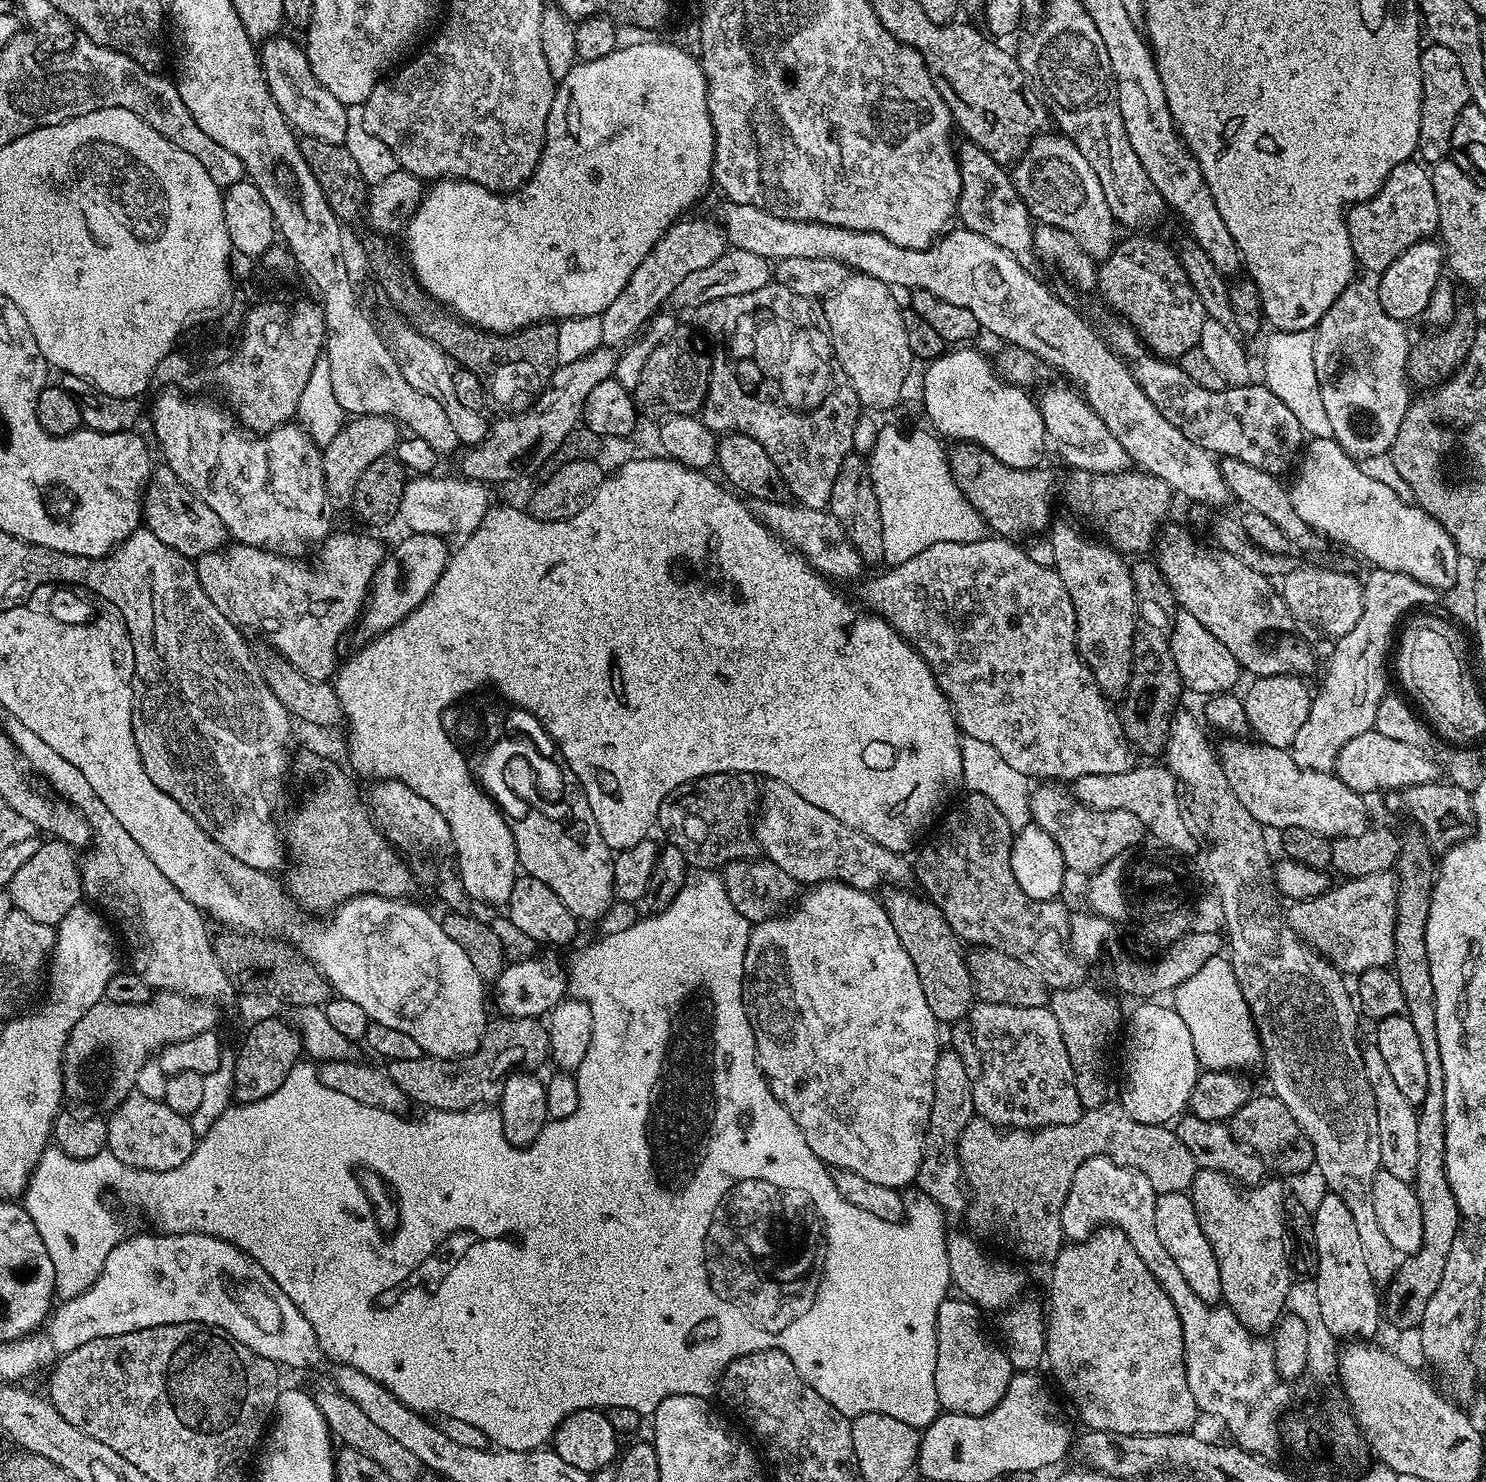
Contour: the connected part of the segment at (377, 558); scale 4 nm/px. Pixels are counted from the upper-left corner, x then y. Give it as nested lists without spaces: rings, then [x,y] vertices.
[[[337,531],[329,535],[328,539],[319,545],[320,551],[320,568],[311,568],[308,564],[303,564],[303,559],[285,556],[270,552],[266,548],[259,548],[258,546],[250,546],[249,544],[242,544],[239,542],[232,542],[219,552],[207,552],[201,556],[195,557],[194,563],[196,565],[196,573],[198,574],[198,582],[202,586],[202,590],[206,590],[206,594],[210,598],[210,602],[214,602],[214,606],[218,606],[218,610],[222,610],[222,614],[230,617],[233,624],[239,626],[241,629],[257,628],[270,643],[273,644],[275,651],[284,659],[288,660],[294,665],[299,672],[310,681],[324,682],[329,679],[337,671],[338,659],[336,660],[336,647],[340,644],[340,635],[344,631],[351,629],[356,621],[360,618],[360,613],[364,610],[364,605],[368,599],[368,590],[372,586],[372,579],[378,570],[381,562],[386,555],[386,548],[383,548],[378,541],[372,536],[363,536],[362,533]]]

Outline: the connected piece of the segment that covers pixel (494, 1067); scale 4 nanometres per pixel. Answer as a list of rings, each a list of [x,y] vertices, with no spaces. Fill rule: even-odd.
[[[501,1015],[501,1020],[493,1019],[484,1032],[478,1050],[468,1056],[458,1056],[454,1060],[443,1060],[437,1056],[423,1055],[418,1060],[406,1062],[391,1061],[387,1065],[388,1077],[408,1095],[409,1101],[414,1105],[425,1104],[423,1107],[437,1112],[465,1112],[471,1108],[499,1105],[500,1095],[504,1092],[506,1077],[516,1069],[536,1070],[544,1060],[549,1059],[549,1034],[547,1025],[538,1018]]]

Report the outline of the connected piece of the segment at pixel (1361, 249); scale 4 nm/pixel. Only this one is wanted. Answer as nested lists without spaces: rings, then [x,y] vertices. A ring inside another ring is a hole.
[[[1416,158],[1394,166],[1384,185],[1369,200],[1347,209],[1346,219],[1357,265],[1373,274],[1384,272],[1410,246],[1437,235],[1438,198],[1434,198],[1431,171]]]

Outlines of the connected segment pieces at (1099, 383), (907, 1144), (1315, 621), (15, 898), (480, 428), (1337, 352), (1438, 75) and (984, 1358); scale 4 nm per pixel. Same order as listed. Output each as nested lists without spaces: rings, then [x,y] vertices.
[[[731,202],[725,205],[724,213],[718,216],[718,220],[726,229],[726,240],[731,247],[750,250],[750,254],[758,254],[770,262],[794,257],[833,259],[844,264],[853,273],[878,278],[879,282],[888,284],[893,290],[921,288],[934,294],[934,298],[942,302],[950,302],[950,306],[962,306],[962,310],[970,310],[970,314],[978,318],[985,333],[997,336],[998,339],[1004,340],[1000,342],[1007,345],[1033,352],[1045,365],[1053,364],[1054,367],[1077,376],[1081,386],[1088,391],[1084,396],[1086,402],[1124,446],[1124,450],[1137,467],[1151,473],[1152,476],[1162,478],[1175,493],[1181,493],[1194,502],[1220,506],[1228,500],[1231,501],[1231,491],[1221,474],[1217,457],[1204,447],[1198,446],[1196,442],[1192,442],[1186,434],[1182,434],[1176,426],[1167,422],[1138,386],[1127,364],[1106,346],[1097,329],[1091,328],[1070,305],[1052,296],[1051,290],[1032,276],[1034,274],[1029,269],[1022,267],[1002,246],[994,246],[990,238],[982,238],[982,234],[974,234],[966,227],[956,226],[945,232],[928,248],[907,248],[890,242],[890,238],[882,238],[882,234],[866,230],[846,230],[840,226],[826,226],[809,220],[778,218],[778,214],[770,214],[758,206]]]
[[[840,880],[816,883],[805,892],[795,901],[796,909],[789,916],[777,914],[760,924],[751,925],[752,933],[744,955],[742,998],[750,1018],[750,1031],[756,1039],[756,1058],[763,1065],[765,1081],[774,1080],[775,1089],[783,1096],[786,1110],[794,1122],[798,1122],[798,1130],[802,1130],[806,1138],[806,1146],[814,1150],[822,1163],[832,1170],[862,1174],[862,1178],[876,1182],[878,1186],[904,1190],[907,1184],[915,1181],[922,1162],[924,1139],[934,1102],[934,1066],[942,1051],[942,1028],[934,1018],[934,1010],[930,1010],[926,1002],[926,994],[922,994],[922,982],[918,982],[918,973],[914,970],[914,962],[910,962],[910,954],[906,954],[906,950],[902,950],[902,942],[898,942],[894,922],[890,922],[888,911],[875,895],[843,884]]]
[[[1295,567],[1283,577],[1282,595],[1290,614],[1301,625],[1309,624],[1331,638],[1339,638],[1354,629],[1362,617],[1364,585],[1361,577],[1351,572],[1340,572],[1330,568]]]
[[[45,839],[40,849],[19,867],[13,880],[7,884],[6,891],[12,900],[13,909],[34,918],[34,922],[53,926],[59,924],[62,918],[66,918],[66,914],[70,914],[72,907],[81,903],[84,896],[76,852],[77,849],[64,840]]]
[[[410,326],[404,327],[396,334],[392,349],[396,355],[396,360],[403,371],[403,377],[410,383],[410,386],[427,394],[430,398],[435,398],[442,402],[442,408],[449,415],[449,421],[453,424],[453,429],[457,431],[461,443],[466,446],[483,443],[487,439],[490,431],[489,421],[481,412],[469,410],[459,397],[455,396],[454,368],[451,359],[445,355],[444,351],[434,342],[430,342],[424,335],[418,334]]]
[[[1353,279],[1352,283],[1342,290],[1342,294],[1326,310],[1326,314],[1316,325],[1314,331],[1316,346],[1314,368],[1317,371],[1318,386],[1326,415],[1332,427],[1332,437],[1346,454],[1357,462],[1372,457],[1383,457],[1391,449],[1394,438],[1406,418],[1410,403],[1410,385],[1408,382],[1408,354],[1410,339],[1404,333],[1405,325],[1390,318],[1382,310],[1382,302],[1376,293],[1376,284]]]
[[[1429,43],[1420,53],[1422,70],[1422,110],[1418,122],[1418,156],[1425,165],[1437,164],[1439,160],[1449,159],[1452,151],[1454,122],[1458,114],[1470,103],[1466,74],[1462,74],[1462,62],[1446,46]]]
[[[949,1298],[938,1306],[936,1319],[936,1349],[938,1358],[934,1366],[934,1390],[938,1390],[938,1402],[945,1413],[956,1412],[959,1415],[984,1415],[998,1406],[1006,1394],[1014,1375],[1012,1363],[1006,1358],[1004,1349],[995,1339],[988,1337],[984,1324],[980,1321],[981,1309],[965,1298]]]

